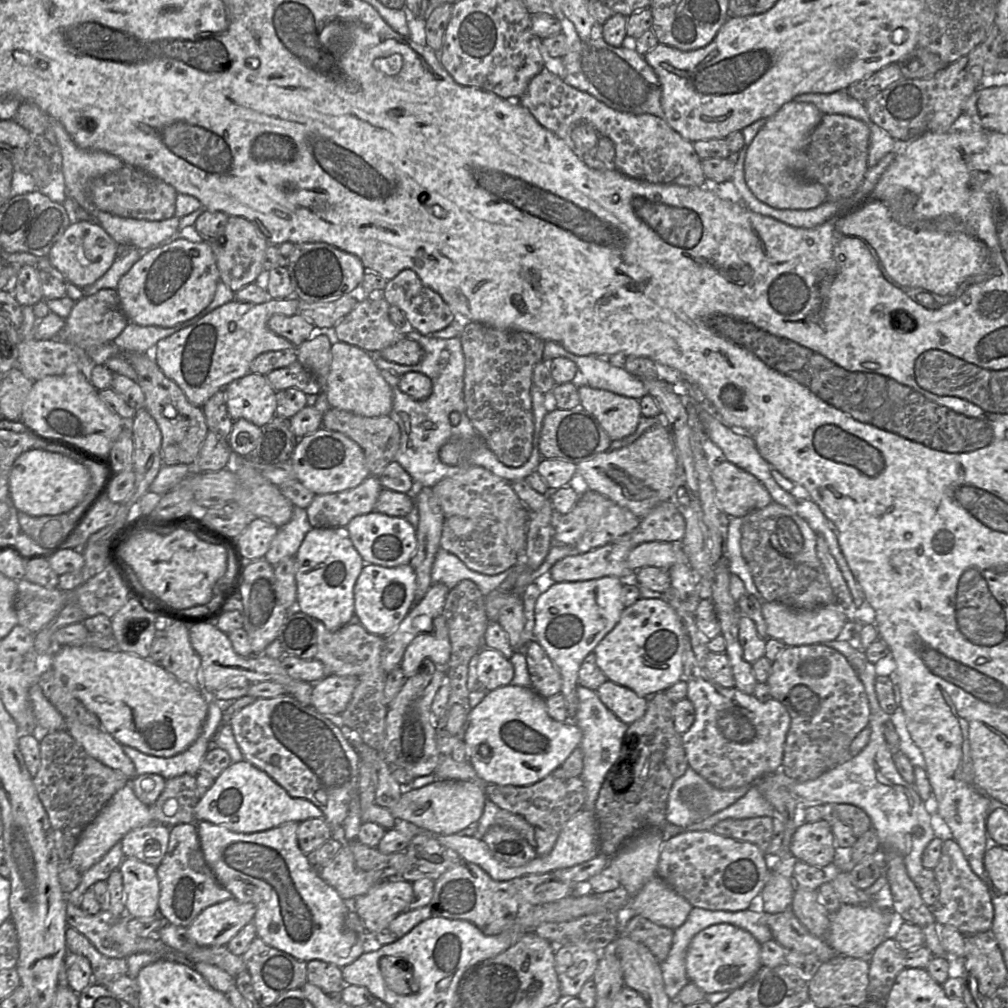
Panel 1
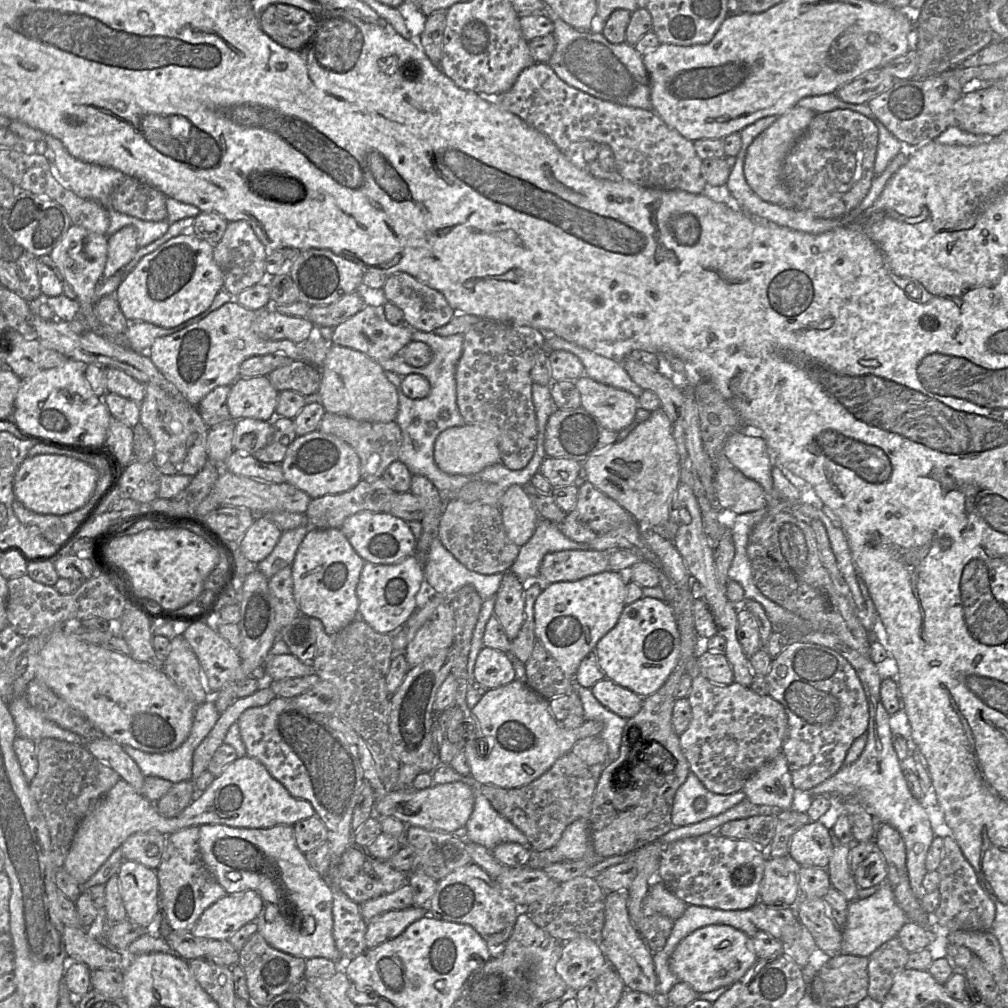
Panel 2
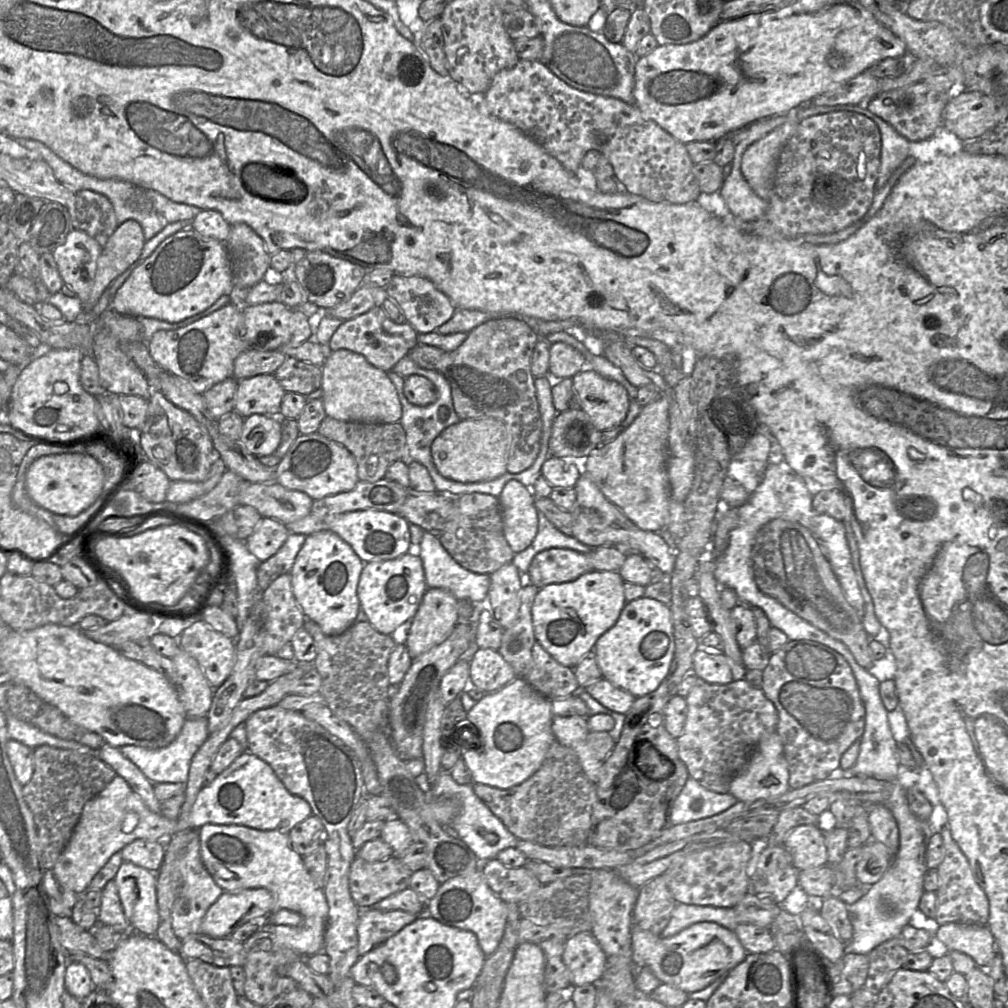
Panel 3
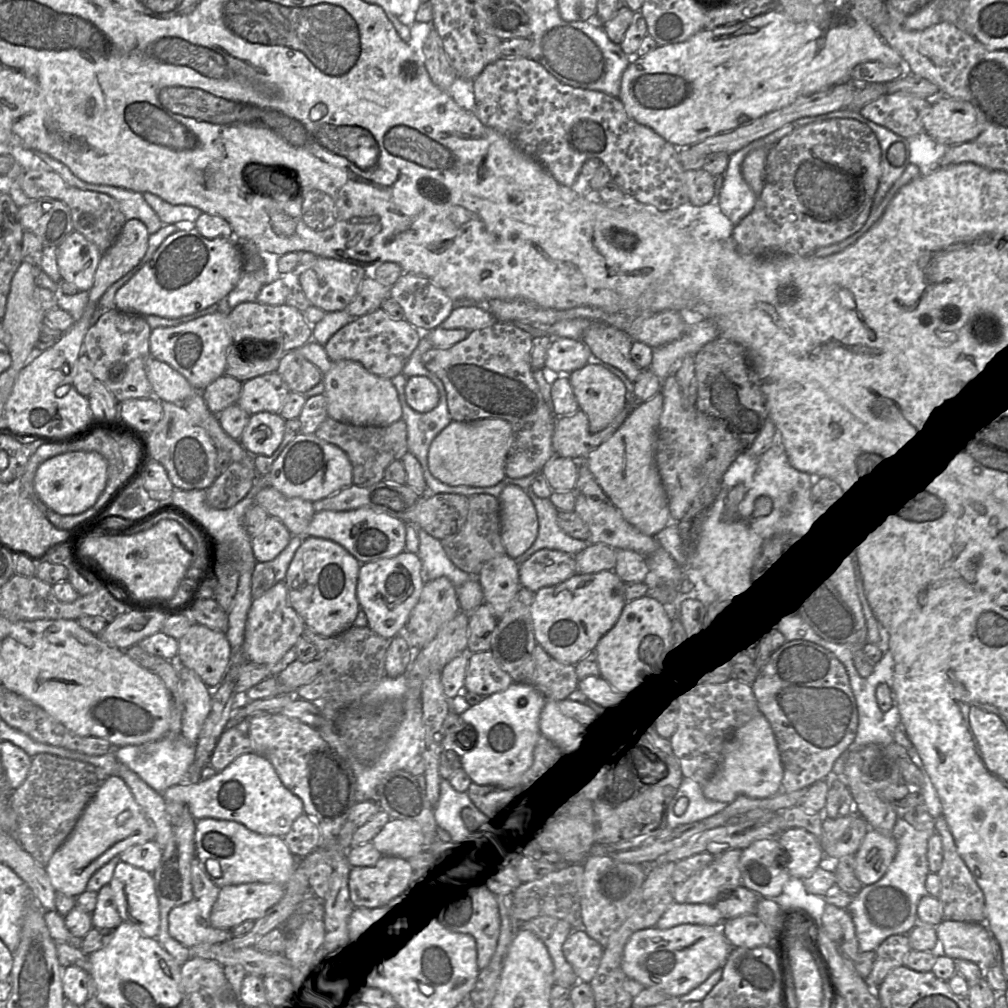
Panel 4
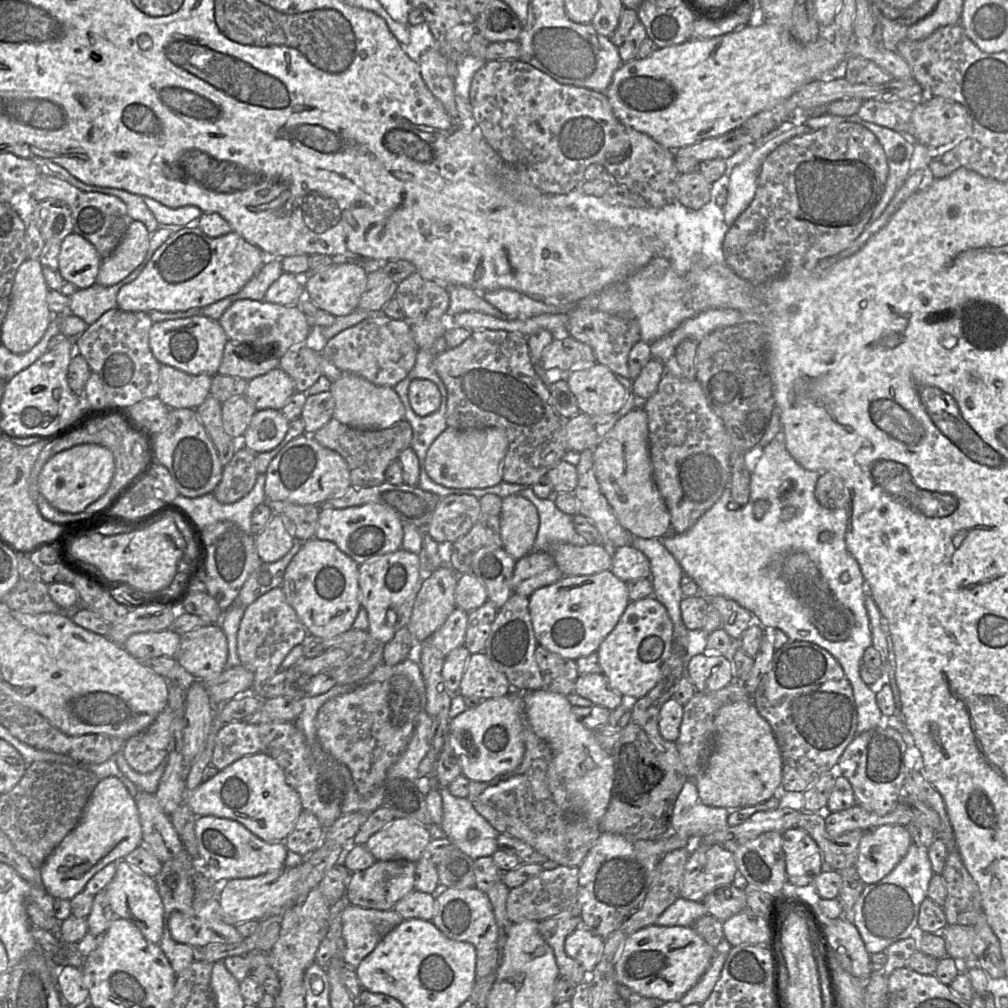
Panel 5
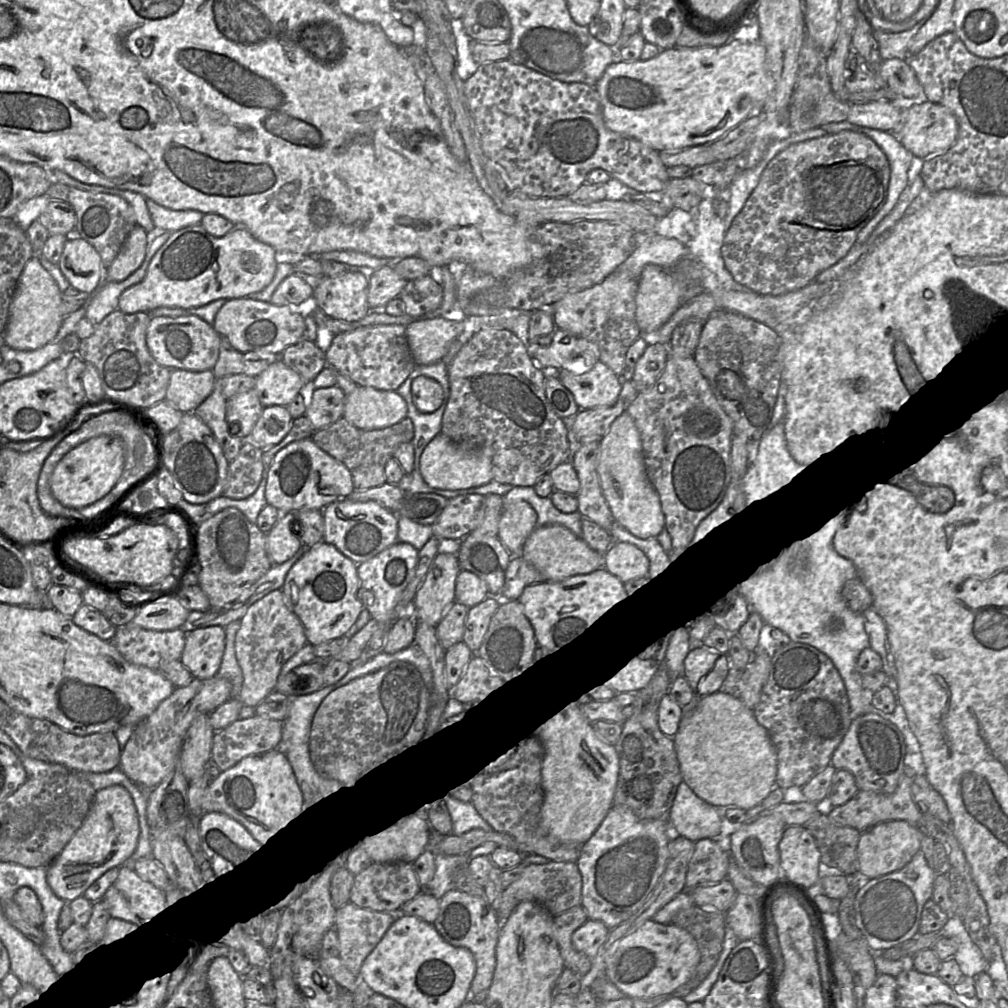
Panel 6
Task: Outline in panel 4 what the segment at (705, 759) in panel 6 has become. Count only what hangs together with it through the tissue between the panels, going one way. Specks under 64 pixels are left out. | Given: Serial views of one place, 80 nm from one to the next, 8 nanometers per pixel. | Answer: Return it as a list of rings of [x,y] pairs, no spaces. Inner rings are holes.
[[[758,714],[737,729],[725,744],[722,761],[712,778],[702,786],[702,791],[707,799],[727,804],[732,803],[739,796],[768,798],[780,792],[783,772],[772,726],[762,714]]]

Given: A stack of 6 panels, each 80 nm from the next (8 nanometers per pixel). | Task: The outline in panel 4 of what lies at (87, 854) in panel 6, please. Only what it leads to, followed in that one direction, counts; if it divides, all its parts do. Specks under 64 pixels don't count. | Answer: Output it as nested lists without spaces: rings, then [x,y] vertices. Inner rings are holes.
[[[109,776],[86,805],[67,840],[45,866],[57,893],[76,898],[86,890],[91,876],[130,847],[152,841],[156,834],[130,788],[120,776]]]

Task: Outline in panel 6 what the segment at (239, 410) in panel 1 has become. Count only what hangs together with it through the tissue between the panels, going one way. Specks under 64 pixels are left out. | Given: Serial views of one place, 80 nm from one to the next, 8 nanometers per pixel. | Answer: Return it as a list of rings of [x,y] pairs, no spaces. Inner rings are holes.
[[[274,359],[256,377],[254,390],[263,407],[288,406],[300,393],[306,393],[306,383],[293,369]]]

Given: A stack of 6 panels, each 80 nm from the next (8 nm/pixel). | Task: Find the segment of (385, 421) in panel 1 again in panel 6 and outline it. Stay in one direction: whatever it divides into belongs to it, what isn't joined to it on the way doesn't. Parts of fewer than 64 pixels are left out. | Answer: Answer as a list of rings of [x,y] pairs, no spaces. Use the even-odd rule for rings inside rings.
[[[344,417],[334,423],[316,430],[311,439],[327,454],[342,462],[350,471],[355,490],[365,490],[380,486],[386,482],[385,466],[393,457],[396,449],[405,442],[411,442],[414,425],[409,417],[391,426],[363,430],[350,424]]]

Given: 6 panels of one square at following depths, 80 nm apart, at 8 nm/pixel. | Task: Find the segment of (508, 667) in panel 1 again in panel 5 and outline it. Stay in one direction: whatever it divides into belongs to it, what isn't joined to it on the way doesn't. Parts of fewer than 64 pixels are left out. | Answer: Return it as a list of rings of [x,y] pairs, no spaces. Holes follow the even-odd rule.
[[[483,651],[470,654],[458,689],[461,696],[487,700],[511,690],[505,674],[495,668]]]

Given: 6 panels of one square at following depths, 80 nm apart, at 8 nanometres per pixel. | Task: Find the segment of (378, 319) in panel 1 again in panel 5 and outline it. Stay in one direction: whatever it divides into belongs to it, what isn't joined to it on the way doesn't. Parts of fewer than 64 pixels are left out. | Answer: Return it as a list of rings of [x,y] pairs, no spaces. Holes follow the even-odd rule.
[[[380,311],[330,338],[322,355],[342,372],[358,375],[375,385],[394,387],[414,367],[418,349],[410,322],[390,318]]]

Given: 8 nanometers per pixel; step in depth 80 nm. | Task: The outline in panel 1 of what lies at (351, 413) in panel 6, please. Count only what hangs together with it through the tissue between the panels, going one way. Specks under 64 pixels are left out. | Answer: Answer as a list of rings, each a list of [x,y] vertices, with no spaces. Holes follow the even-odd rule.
[[[337,341],[331,348],[330,371],[323,388],[331,408],[364,417],[387,416],[392,410],[393,389],[381,375],[374,358],[365,350]]]

